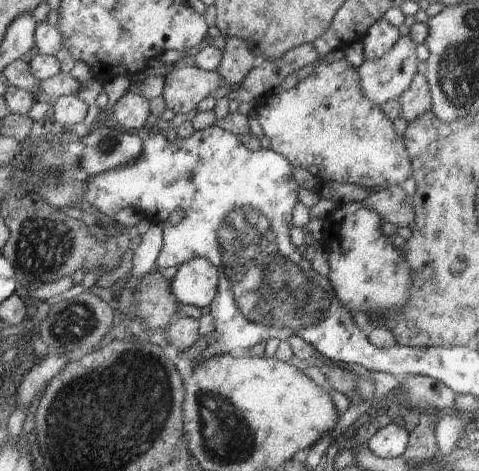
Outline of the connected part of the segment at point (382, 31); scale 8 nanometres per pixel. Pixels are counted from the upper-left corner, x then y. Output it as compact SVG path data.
M380 18L376 24L372 24L361 39L364 46L364 56L366 59L376 60L388 54L400 36L398 28L392 26Z

